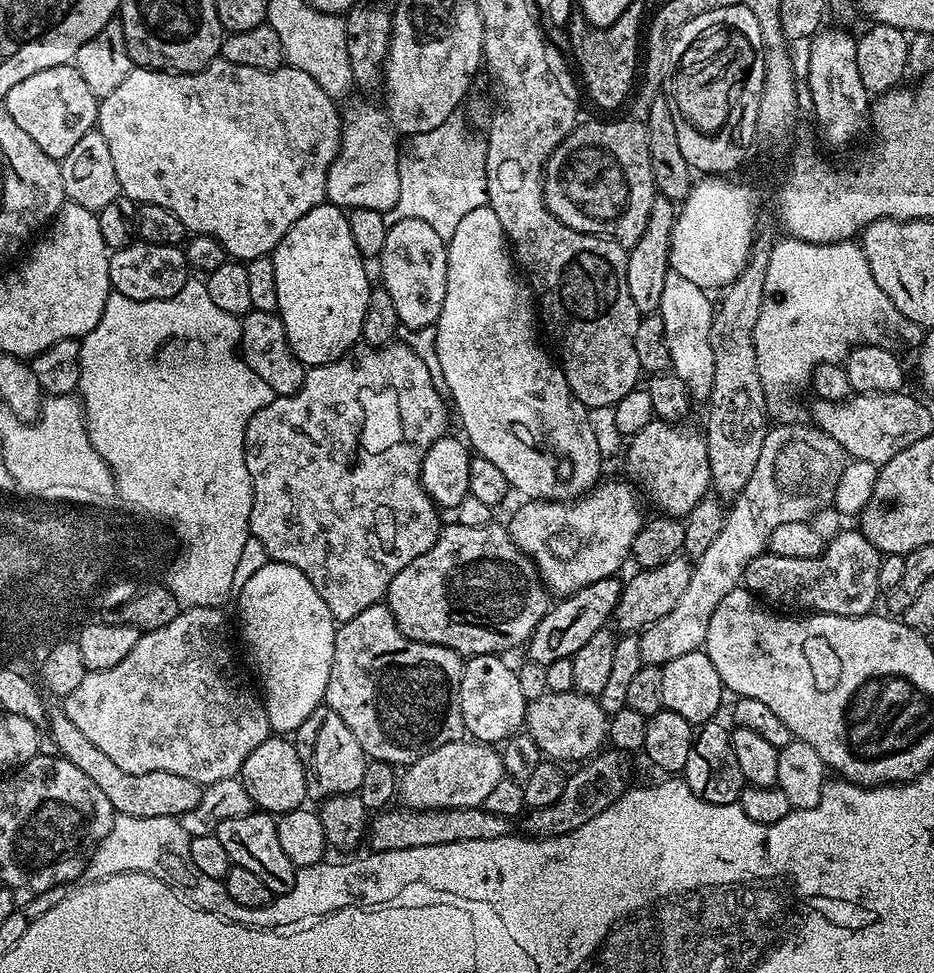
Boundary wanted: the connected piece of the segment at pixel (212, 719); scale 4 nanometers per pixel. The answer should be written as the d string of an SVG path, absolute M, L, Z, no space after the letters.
M185 608L174 618L174 622L166 622L153 632L145 632L140 637L138 646L118 662L118 666L110 666L110 670L98 670L97 672L85 671L82 682L78 682L78 687L70 695L63 697L62 710L102 750L102 754L108 755L121 770L126 770L130 774L146 774L154 770L166 770L170 774L182 774L182 778L194 778L194 782L202 785L210 785L219 780L231 780L239 777L242 766L246 758L250 758L250 750L262 746L272 732L270 722L266 718L266 710L263 703L258 699L258 692L244 681L244 676L240 673L240 668L236 665L236 652L232 649L232 640L227 636L228 620L224 617L225 609L219 608Z

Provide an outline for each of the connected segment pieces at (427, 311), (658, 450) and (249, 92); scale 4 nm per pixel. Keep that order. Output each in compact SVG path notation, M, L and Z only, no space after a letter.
M406 218L388 226L386 246L378 257L382 286L394 298L394 310L398 310L401 325L408 328L424 328L435 325L440 316L442 302L446 298L446 270L448 246L438 238L432 227L418 218Z
M659 418L650 422L638 434L627 441L628 472L644 487L648 500L657 513L673 518L686 518L698 506L698 502L709 495L712 475L706 454L703 435L696 434L687 440L675 432L671 423Z
M217 58L211 60L205 68L197 72L165 72L159 68L133 67L132 73L126 78L126 82L122 82L122 86L118 86L118 90L114 90L114 94L103 97L99 101L98 130L102 134L102 138L106 138L106 146L110 146L110 158L114 158L114 174L118 174L118 186L123 195L135 200L137 205L157 204L158 206L166 206L166 210L170 210L170 214L175 214L182 222L182 226L188 228L189 233L214 238L233 261L247 262L259 256L267 256L275 252L278 242L288 233L290 226L294 226L294 222L298 222L298 218L302 218L302 214L306 214L306 210L312 210L314 206L325 203L326 178L336 157L336 152L340 148L340 121L342 118L338 113L338 108L336 112L336 104L337 101L328 96L326 90L322 90L322 86L318 86L318 82L314 82L314 78L310 78L310 74L302 74L302 70L291 66L281 66L274 70L254 70L254 66L238 66L234 62L226 62L222 58Z

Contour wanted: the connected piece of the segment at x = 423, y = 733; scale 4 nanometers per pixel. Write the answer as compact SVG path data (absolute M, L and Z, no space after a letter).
M381 602L362 610L362 614L343 621L337 627L336 637L334 638L334 662L330 666L330 682L324 699L327 707L332 708L334 714L338 714L338 718L342 718L342 722L346 722L350 734L354 734L354 738L358 738L358 746L362 746L365 756L373 760L384 760L387 764L393 766L407 766L414 763L418 758L422 758L422 754L426 754L438 746L446 746L446 742L454 742L465 735L460 699L458 698L460 675L463 669L464 660L459 652L450 650L446 646L427 644L426 642L418 642L417 640L406 638L402 634L402 630L398 630L387 603Z

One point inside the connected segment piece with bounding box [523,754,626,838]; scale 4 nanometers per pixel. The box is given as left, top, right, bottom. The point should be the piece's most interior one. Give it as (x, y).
(593, 787)

